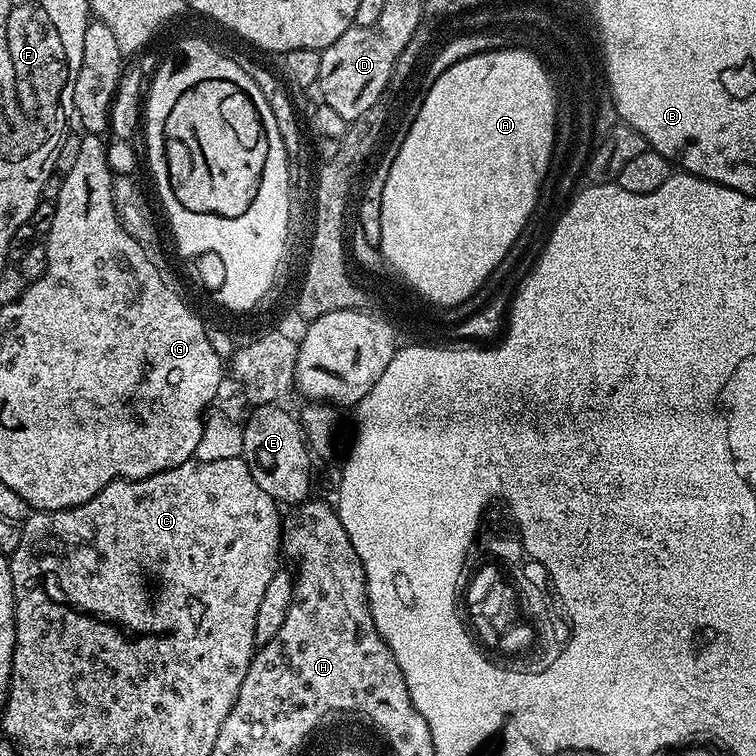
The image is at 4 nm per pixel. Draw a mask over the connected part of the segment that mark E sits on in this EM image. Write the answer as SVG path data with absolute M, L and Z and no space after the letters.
M275 403L262 404L251 409L252 417L244 424L242 458L254 482L258 482L258 486L262 486L262 490L266 490L272 500L281 505L295 506L309 495L308 487L312 484L312 464L308 461L309 444L304 439L299 419L280 407L279 403Z

